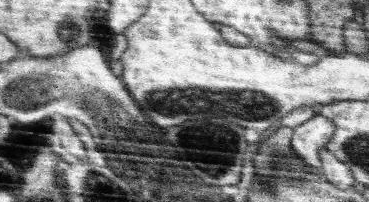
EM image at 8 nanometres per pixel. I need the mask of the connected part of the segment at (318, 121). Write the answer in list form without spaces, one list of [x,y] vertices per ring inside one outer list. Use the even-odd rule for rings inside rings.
[[[314,115],[295,128],[291,148],[295,149],[296,157],[300,157],[300,161],[304,161],[304,165],[308,165],[308,169],[312,169],[312,173],[318,176],[323,176],[319,152],[332,139],[335,131],[332,120],[320,115]]]

